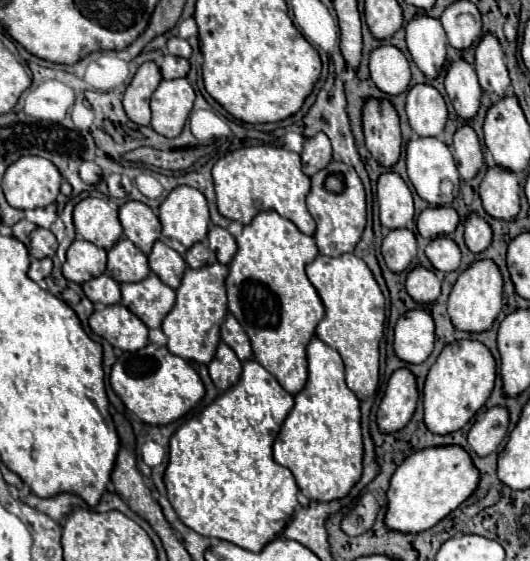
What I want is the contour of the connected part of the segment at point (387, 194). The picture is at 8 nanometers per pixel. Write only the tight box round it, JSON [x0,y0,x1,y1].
[377,172,413,230]

